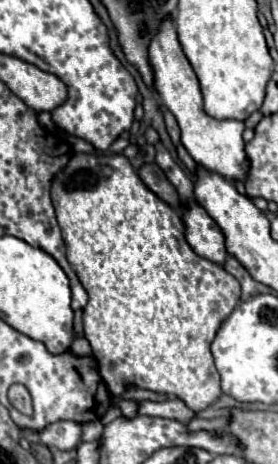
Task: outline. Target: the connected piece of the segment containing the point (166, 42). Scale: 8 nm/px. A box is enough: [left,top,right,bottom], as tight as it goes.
[147,17,249,181]

